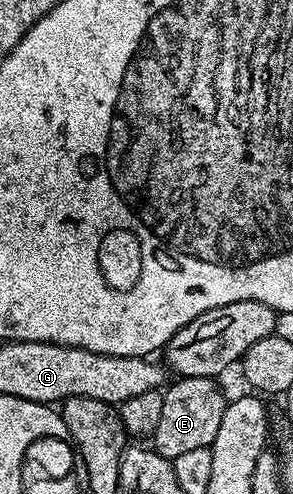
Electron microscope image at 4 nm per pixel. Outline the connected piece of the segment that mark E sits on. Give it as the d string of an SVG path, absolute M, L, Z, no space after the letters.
M178 377L173 381L170 381L164 387L163 409L159 420L159 428L155 428L151 439L152 449L170 460L183 456L195 448L209 448L212 446L215 435L219 432L219 424L223 421L223 412L225 411L225 403L227 401L227 395L221 391L220 381L217 378Z

